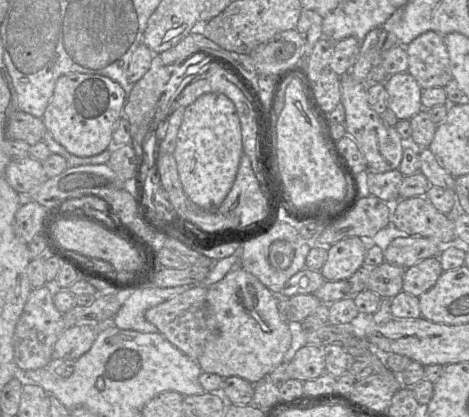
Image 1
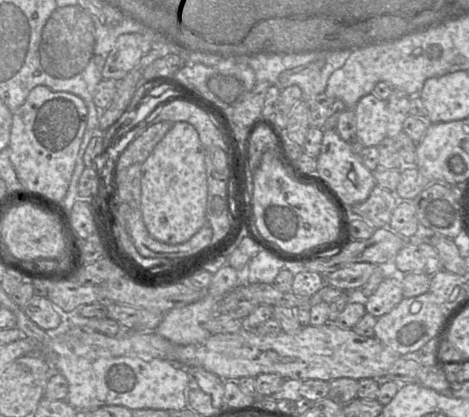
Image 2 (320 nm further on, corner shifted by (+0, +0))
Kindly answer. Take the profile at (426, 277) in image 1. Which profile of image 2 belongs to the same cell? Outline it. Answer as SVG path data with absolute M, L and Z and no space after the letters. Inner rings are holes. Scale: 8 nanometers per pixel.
M386 277L367 298L365 309L378 318L392 310L403 298L401 281L395 277Z

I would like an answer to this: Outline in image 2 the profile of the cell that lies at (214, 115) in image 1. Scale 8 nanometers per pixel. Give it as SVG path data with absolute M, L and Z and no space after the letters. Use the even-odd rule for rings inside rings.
M187 122L174 123L142 165L141 211L145 227L152 238L166 244L188 241L206 223L208 183L204 147L196 129Z

